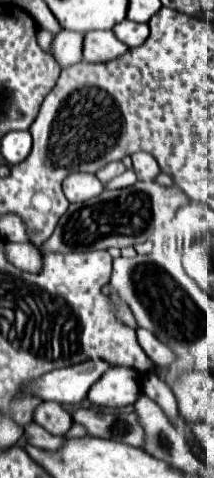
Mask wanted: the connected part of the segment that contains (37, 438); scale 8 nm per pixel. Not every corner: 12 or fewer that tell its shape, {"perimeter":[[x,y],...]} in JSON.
{"perimeter":[[36,423],[24,429],[28,443],[58,451],[66,443],[64,437],[50,435]]}

